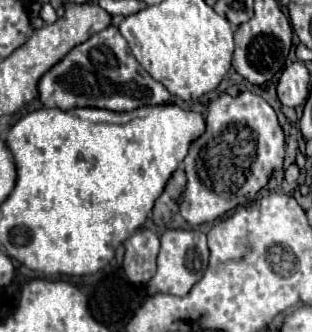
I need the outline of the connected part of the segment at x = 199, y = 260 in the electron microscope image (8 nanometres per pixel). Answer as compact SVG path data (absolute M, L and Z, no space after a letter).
M166 229L160 237L160 253L158 253L158 271L148 283L150 293L170 293L170 295L186 295L194 283L204 275L208 267L208 245L206 235L202 231L184 231L184 229Z

